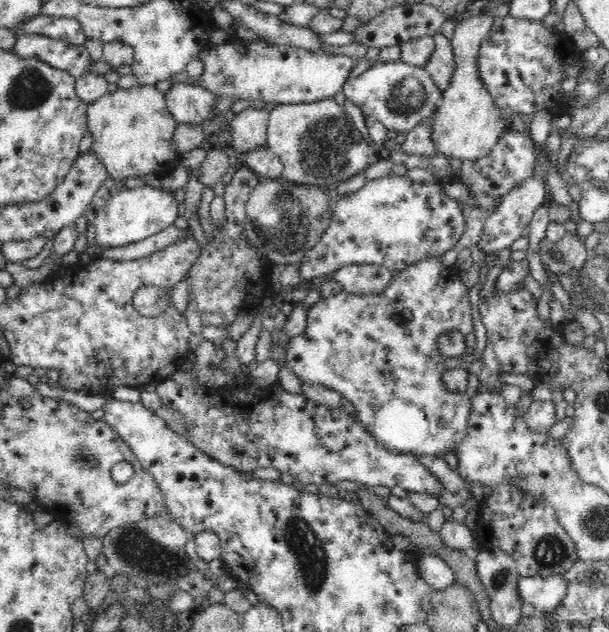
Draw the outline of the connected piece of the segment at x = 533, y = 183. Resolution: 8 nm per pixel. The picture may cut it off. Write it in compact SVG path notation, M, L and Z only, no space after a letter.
M541 152L539 153L536 170L534 170L534 176L530 176L530 178L519 187L513 188L510 192L507 192L501 198L496 213L490 214L489 218L485 221L479 246L481 249L484 249L488 255L510 248L513 241L524 236L524 232L528 229L534 212L546 202L548 194L544 189L547 187L545 185L544 163L545 158L543 158L543 152Z

